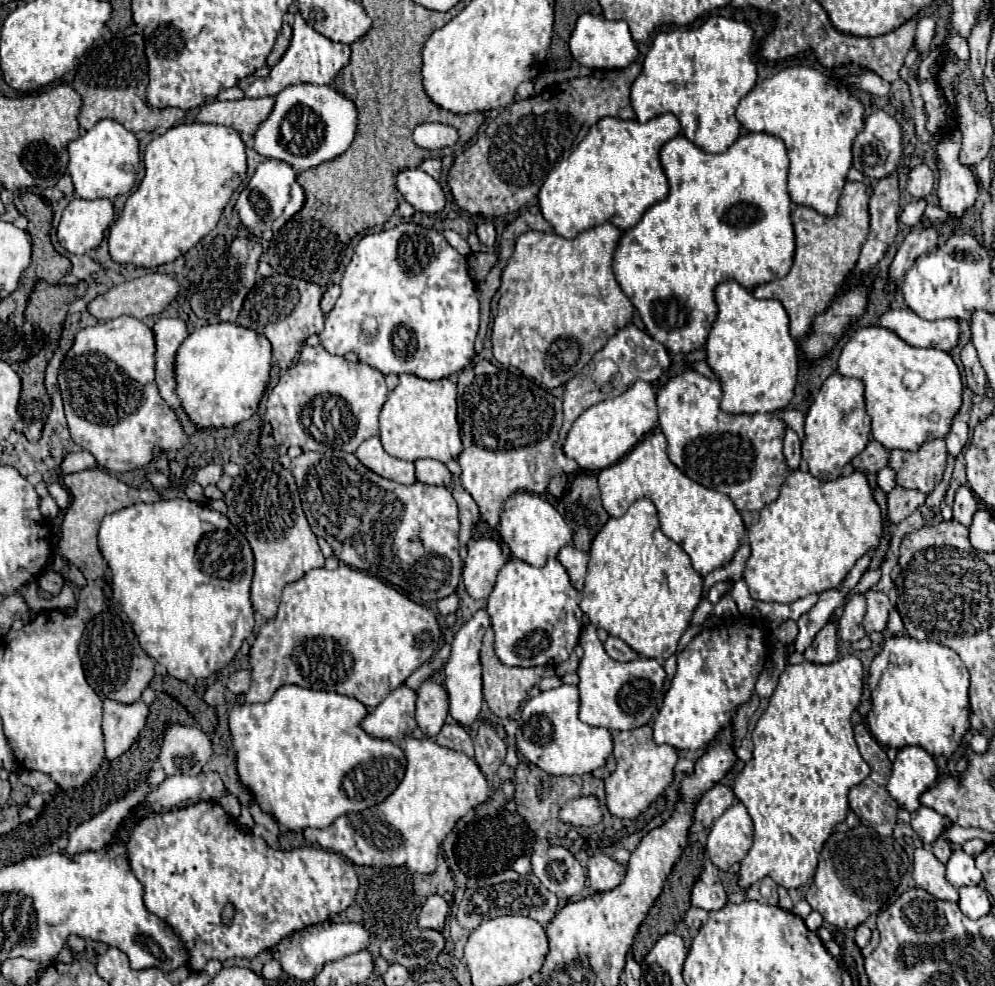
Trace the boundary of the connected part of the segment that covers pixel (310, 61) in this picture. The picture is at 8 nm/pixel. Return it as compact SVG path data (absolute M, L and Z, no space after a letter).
M295 13L295 23L293 23L293 39L281 61L271 69L269 77L257 79L251 87L245 89L245 97L275 97L283 89L299 83L313 83L313 85L329 85L333 83L333 77L339 73L349 63L349 45L343 43L333 43L315 29L311 29L299 13Z

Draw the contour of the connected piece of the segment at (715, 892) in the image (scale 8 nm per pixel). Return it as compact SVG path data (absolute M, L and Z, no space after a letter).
M697 881L693 885L693 891L691 891L693 907L713 911L713 909L721 909L725 903L727 903L727 893L719 881L713 885L705 885L703 881Z

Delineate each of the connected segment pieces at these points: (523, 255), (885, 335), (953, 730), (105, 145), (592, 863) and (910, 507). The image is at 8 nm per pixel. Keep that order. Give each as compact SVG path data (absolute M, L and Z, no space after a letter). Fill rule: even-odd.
M611 223L583 231L575 239L563 239L555 233L547 235L539 231L523 233L515 241L513 255L501 273L499 313L491 331L493 357L499 363L517 367L527 379L533 379L545 389L561 387L573 379L609 341L609 337L631 321L633 315L633 305L623 295L611 269L619 237L621 231Z
M861 327L853 333L839 355L839 373L843 377L861 379L865 385L865 405L871 417L871 435L885 449L915 451L925 441L945 437L951 427L953 415L961 407L961 373L949 353L939 349L917 349L899 339L885 327Z
M885 635L881 641L881 651L869 667L867 685L873 703L871 711L867 713L867 725L881 745L895 749L901 749L905 745L919 745L931 755L945 757L953 755L959 749L961 739L969 729L969 671L953 649L929 639L917 641L909 635Z
M113 119L99 121L91 131L71 141L67 171L73 179L75 193L81 199L115 199L133 189L139 169L139 143L131 131Z
M595 855L587 861L587 871L589 883L595 891L609 891L615 889L625 879L627 867L617 863L609 855Z
M895 487L887 495L887 517L889 517L889 523L897 525L905 517L909 517L913 511L917 511L921 505L925 505L925 497L927 497L925 493L903 489L903 487Z

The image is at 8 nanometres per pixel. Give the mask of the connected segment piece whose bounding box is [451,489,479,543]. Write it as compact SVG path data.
M453 489L451 491L457 505L459 505L459 523L461 523L461 531L459 531L459 541L467 543L471 539L471 529L473 525L479 521L479 509L477 503L473 501L473 497L463 491L463 489Z

